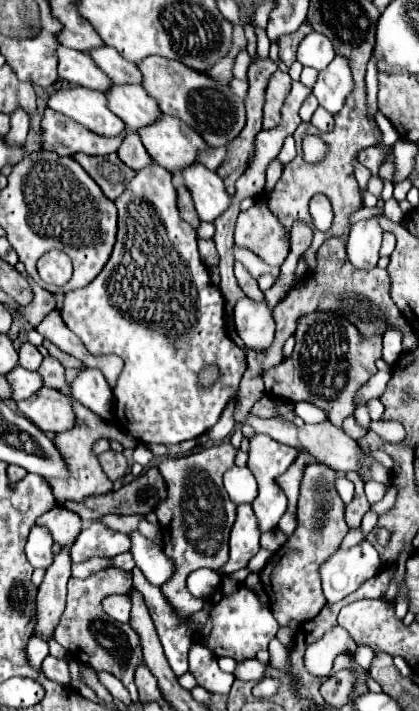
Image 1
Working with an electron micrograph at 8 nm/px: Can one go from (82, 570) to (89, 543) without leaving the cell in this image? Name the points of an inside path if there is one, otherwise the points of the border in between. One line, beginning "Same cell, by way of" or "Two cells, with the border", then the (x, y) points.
Two cells, with the border (72, 563), (84, 562), (85, 560), (93, 559), (94, 557), (105, 557), (110, 559)

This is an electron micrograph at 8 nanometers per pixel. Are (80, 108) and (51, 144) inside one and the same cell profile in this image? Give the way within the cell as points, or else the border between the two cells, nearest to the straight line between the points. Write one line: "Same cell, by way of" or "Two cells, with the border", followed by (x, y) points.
Two cells, with the border (48, 107), (60, 112), (62, 115), (68, 116), (71, 120), (82, 124), (91, 132), (101, 136), (118, 136), (126, 129)

